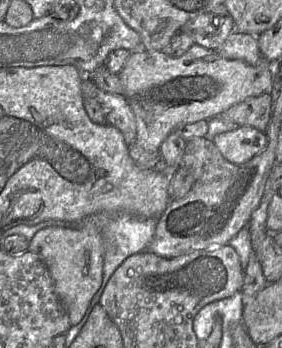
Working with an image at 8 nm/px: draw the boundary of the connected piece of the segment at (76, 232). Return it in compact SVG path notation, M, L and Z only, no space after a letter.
M94 224L82 228L46 227L35 233L28 250L39 255L46 264L55 291L68 313L70 325L78 324L102 283L103 242L97 227Z

